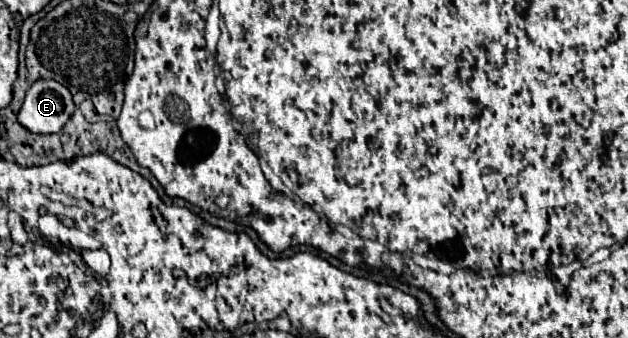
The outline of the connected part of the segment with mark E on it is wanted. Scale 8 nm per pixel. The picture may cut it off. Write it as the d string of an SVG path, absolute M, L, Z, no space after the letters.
M38 79L26 93L18 121L32 133L58 133L72 113L70 91L54 79Z

